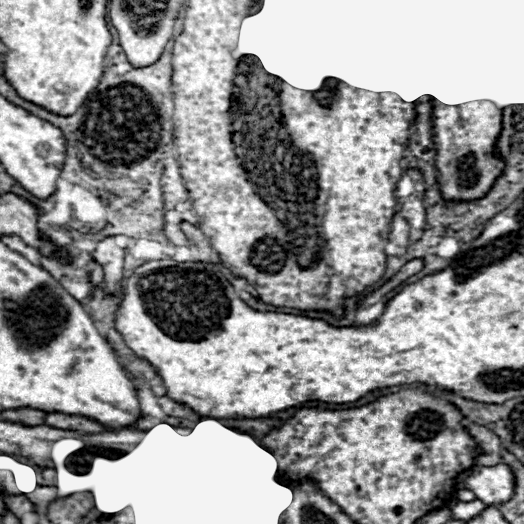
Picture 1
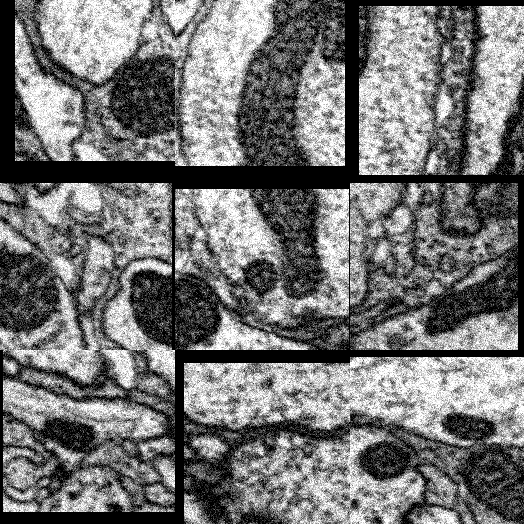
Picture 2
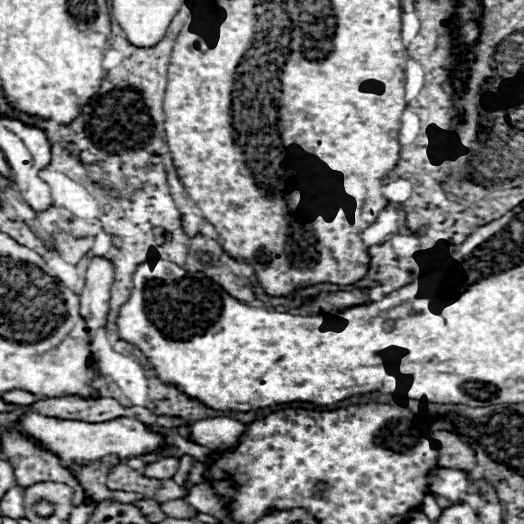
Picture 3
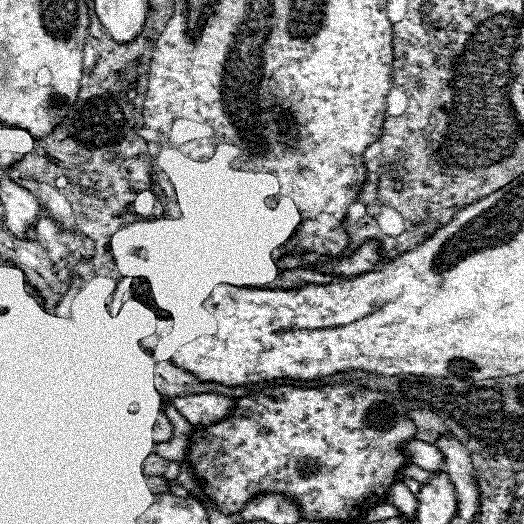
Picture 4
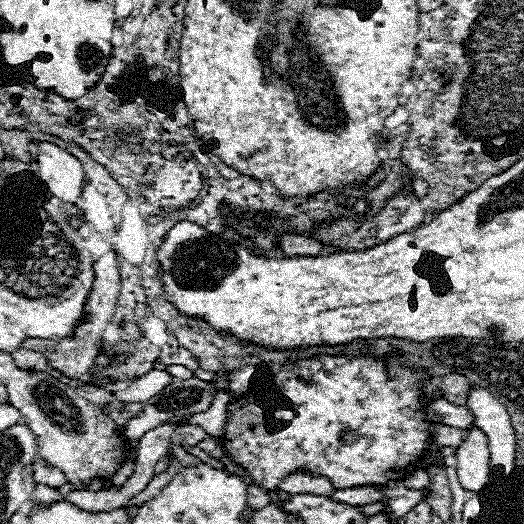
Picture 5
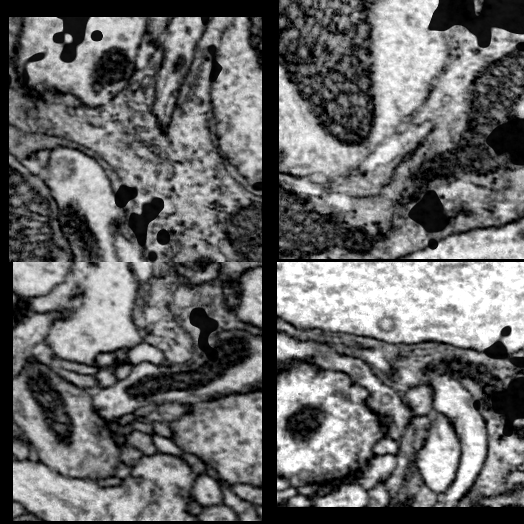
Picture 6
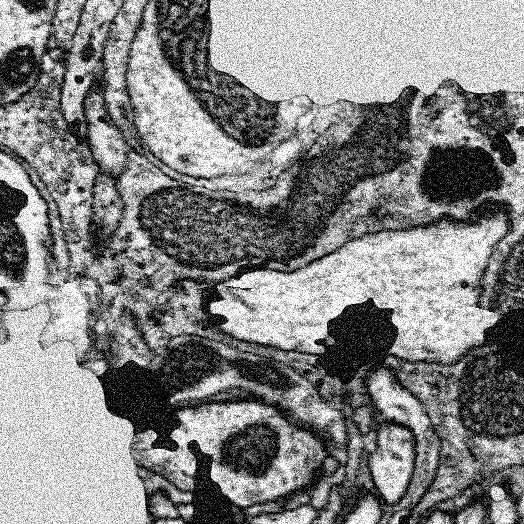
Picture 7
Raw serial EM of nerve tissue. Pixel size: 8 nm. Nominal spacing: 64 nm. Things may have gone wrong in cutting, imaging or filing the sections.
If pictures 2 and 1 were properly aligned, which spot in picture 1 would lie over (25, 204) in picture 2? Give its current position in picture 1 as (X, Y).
(27, 226)

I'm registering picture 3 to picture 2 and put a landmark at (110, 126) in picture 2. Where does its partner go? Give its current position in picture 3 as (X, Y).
(84, 154)

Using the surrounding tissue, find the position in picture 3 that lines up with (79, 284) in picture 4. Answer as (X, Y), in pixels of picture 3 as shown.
(99, 283)

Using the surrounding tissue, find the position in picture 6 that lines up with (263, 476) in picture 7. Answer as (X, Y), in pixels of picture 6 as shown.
(310, 454)

